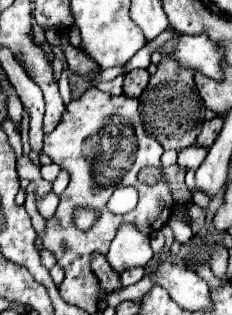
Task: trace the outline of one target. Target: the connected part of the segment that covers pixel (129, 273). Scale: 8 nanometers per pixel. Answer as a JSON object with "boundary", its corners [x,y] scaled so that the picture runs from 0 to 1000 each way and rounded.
{"boundary":[[[578,848],[552,857],[539,857],[522,873],[517,886],[530,911],[560,908],[603,892],[625,873],[616,848]]]}

